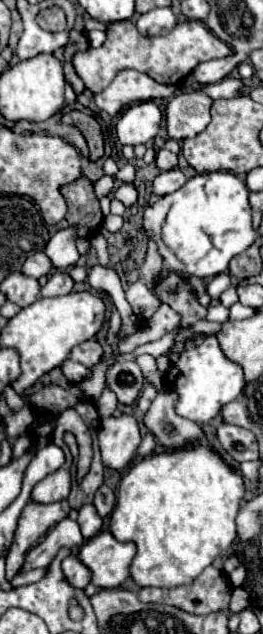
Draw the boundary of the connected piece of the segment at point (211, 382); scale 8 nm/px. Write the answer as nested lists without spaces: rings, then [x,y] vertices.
[[[206,336],[202,344],[184,350],[174,362],[178,376],[172,384],[176,392],[176,412],[196,424],[208,424],[224,404],[232,402],[244,388],[244,374],[238,364],[232,364],[218,346],[216,336]]]

